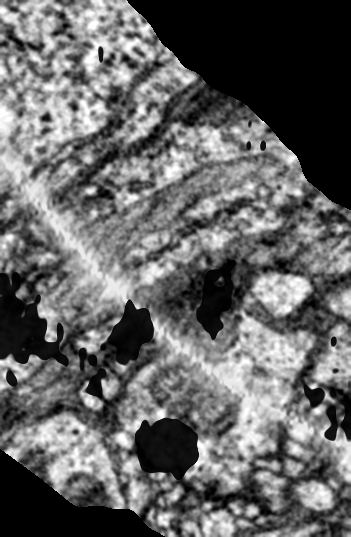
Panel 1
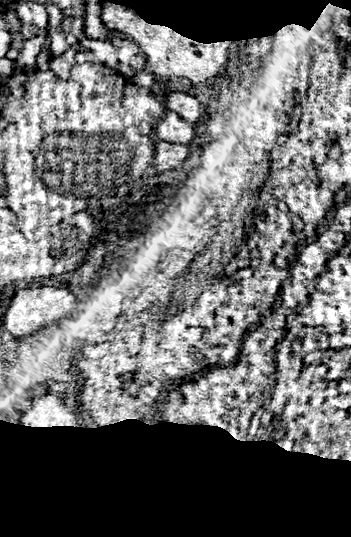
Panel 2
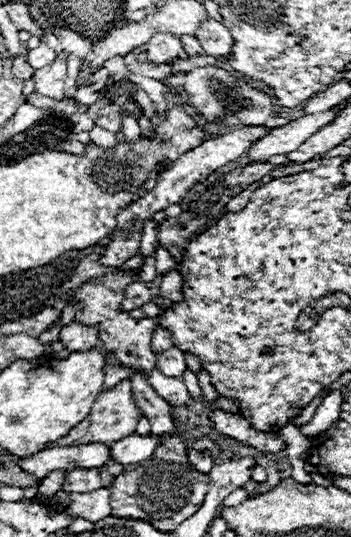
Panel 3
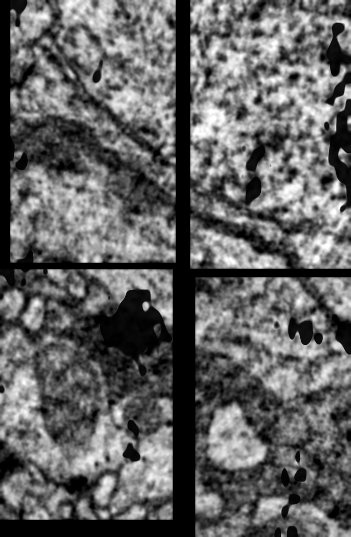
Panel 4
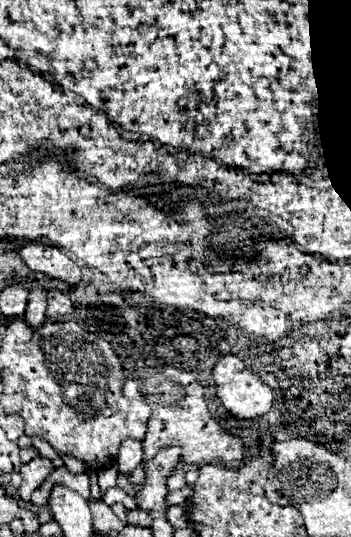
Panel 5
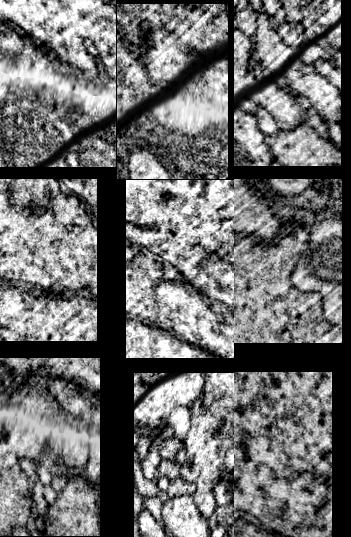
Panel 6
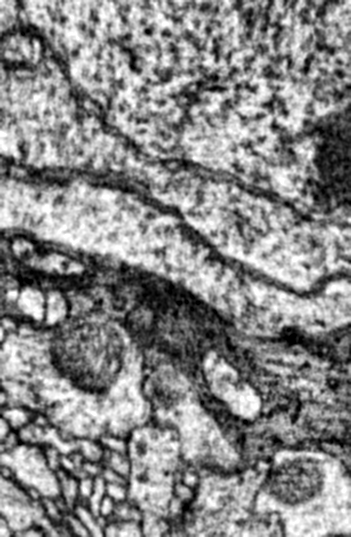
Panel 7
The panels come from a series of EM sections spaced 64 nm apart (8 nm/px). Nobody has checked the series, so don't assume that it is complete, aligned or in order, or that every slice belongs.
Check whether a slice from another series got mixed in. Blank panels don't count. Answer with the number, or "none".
3

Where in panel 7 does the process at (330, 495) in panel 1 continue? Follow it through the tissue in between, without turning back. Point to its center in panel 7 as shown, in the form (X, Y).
(26, 460)

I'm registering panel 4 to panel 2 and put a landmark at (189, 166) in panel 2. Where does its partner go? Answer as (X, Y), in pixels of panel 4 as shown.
(64, 299)

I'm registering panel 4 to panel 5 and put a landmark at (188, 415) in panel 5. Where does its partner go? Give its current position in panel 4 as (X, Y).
(163, 444)

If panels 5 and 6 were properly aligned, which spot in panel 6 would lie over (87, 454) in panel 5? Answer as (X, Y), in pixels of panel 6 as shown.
(141, 429)

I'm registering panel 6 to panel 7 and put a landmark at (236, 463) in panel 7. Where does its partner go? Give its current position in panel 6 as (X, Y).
(282, 231)

